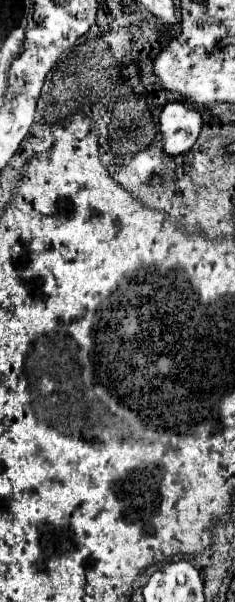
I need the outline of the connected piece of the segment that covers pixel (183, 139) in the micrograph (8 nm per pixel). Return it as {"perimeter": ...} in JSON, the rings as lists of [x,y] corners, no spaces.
{"perimeter":[[[169,102],[165,104],[159,126],[163,132],[163,146],[167,154],[183,154],[193,148],[201,128],[203,120],[201,114],[183,102]]]}

